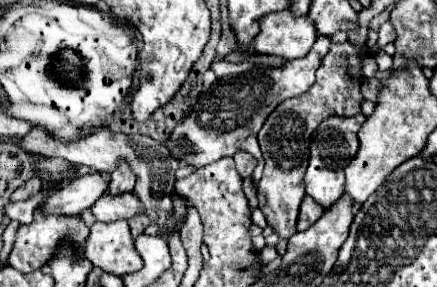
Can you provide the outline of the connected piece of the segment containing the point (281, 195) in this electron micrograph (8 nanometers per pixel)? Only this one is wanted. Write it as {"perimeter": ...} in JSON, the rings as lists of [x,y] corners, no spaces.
{"perimeter":[[[343,42],[343,44],[333,44],[329,54],[323,58],[319,70],[317,70],[317,80],[315,84],[301,96],[297,98],[289,98],[285,102],[281,102],[271,114],[269,118],[265,120],[261,132],[259,132],[259,146],[261,146],[261,152],[263,152],[263,158],[265,158],[265,172],[263,172],[263,178],[257,186],[257,192],[259,192],[259,210],[265,214],[267,218],[267,224],[273,228],[273,232],[279,234],[279,238],[291,238],[297,228],[297,214],[299,214],[299,204],[305,196],[305,184],[303,184],[303,176],[305,176],[305,170],[307,170],[307,164],[309,164],[309,140],[311,140],[311,134],[313,130],[329,116],[333,114],[339,114],[339,116],[353,116],[355,112],[361,112],[361,102],[363,102],[363,96],[359,92],[359,86],[361,86],[361,56],[357,52],[357,48],[349,42]]]}

